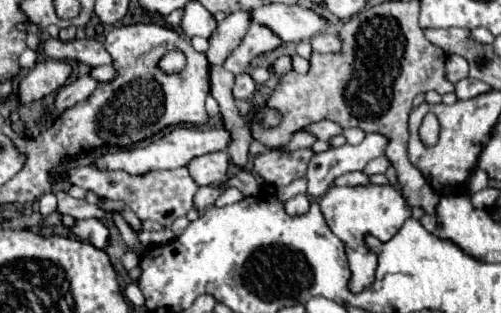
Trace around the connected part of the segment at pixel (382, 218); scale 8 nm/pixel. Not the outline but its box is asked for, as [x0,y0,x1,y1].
[320,185,408,293]

